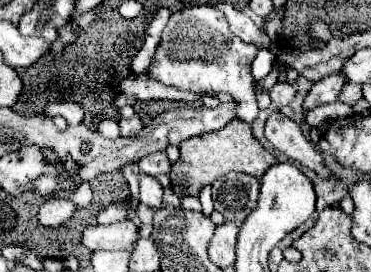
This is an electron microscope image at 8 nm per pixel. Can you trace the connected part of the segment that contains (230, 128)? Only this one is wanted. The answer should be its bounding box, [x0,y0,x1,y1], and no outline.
[169,119,277,197]

